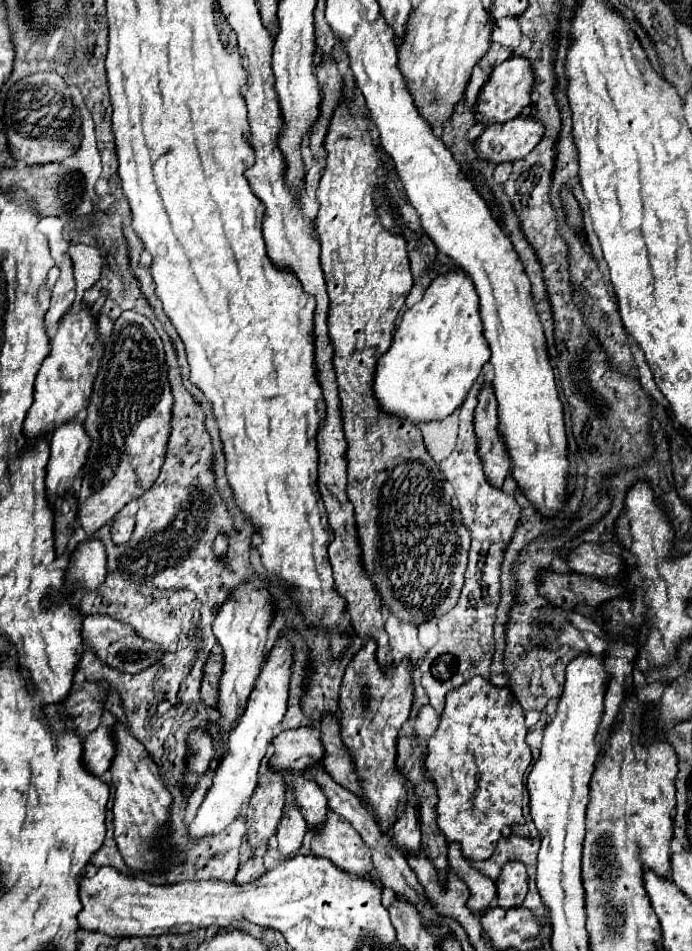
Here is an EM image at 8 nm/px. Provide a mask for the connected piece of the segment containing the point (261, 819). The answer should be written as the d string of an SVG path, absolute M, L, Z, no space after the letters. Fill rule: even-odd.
M269 771L259 777L257 789L247 805L247 839L251 849L269 845L269 839L277 833L277 825L283 817L285 801L285 781L281 773Z

